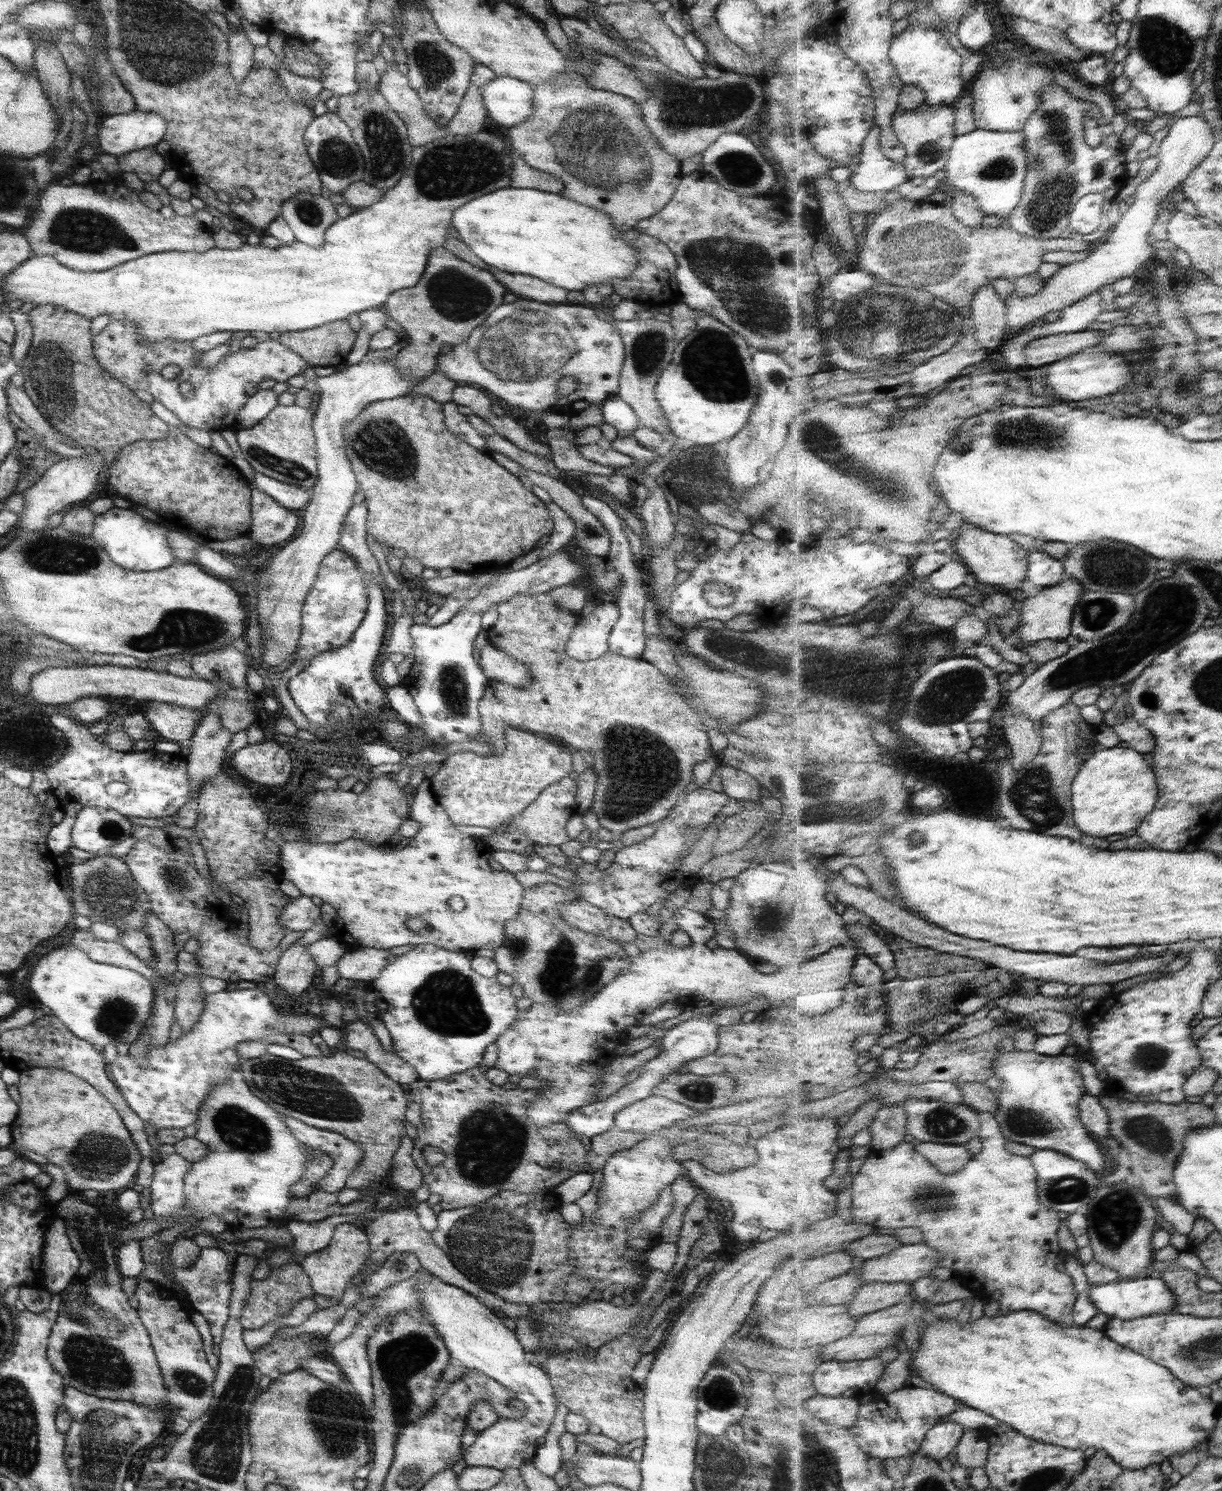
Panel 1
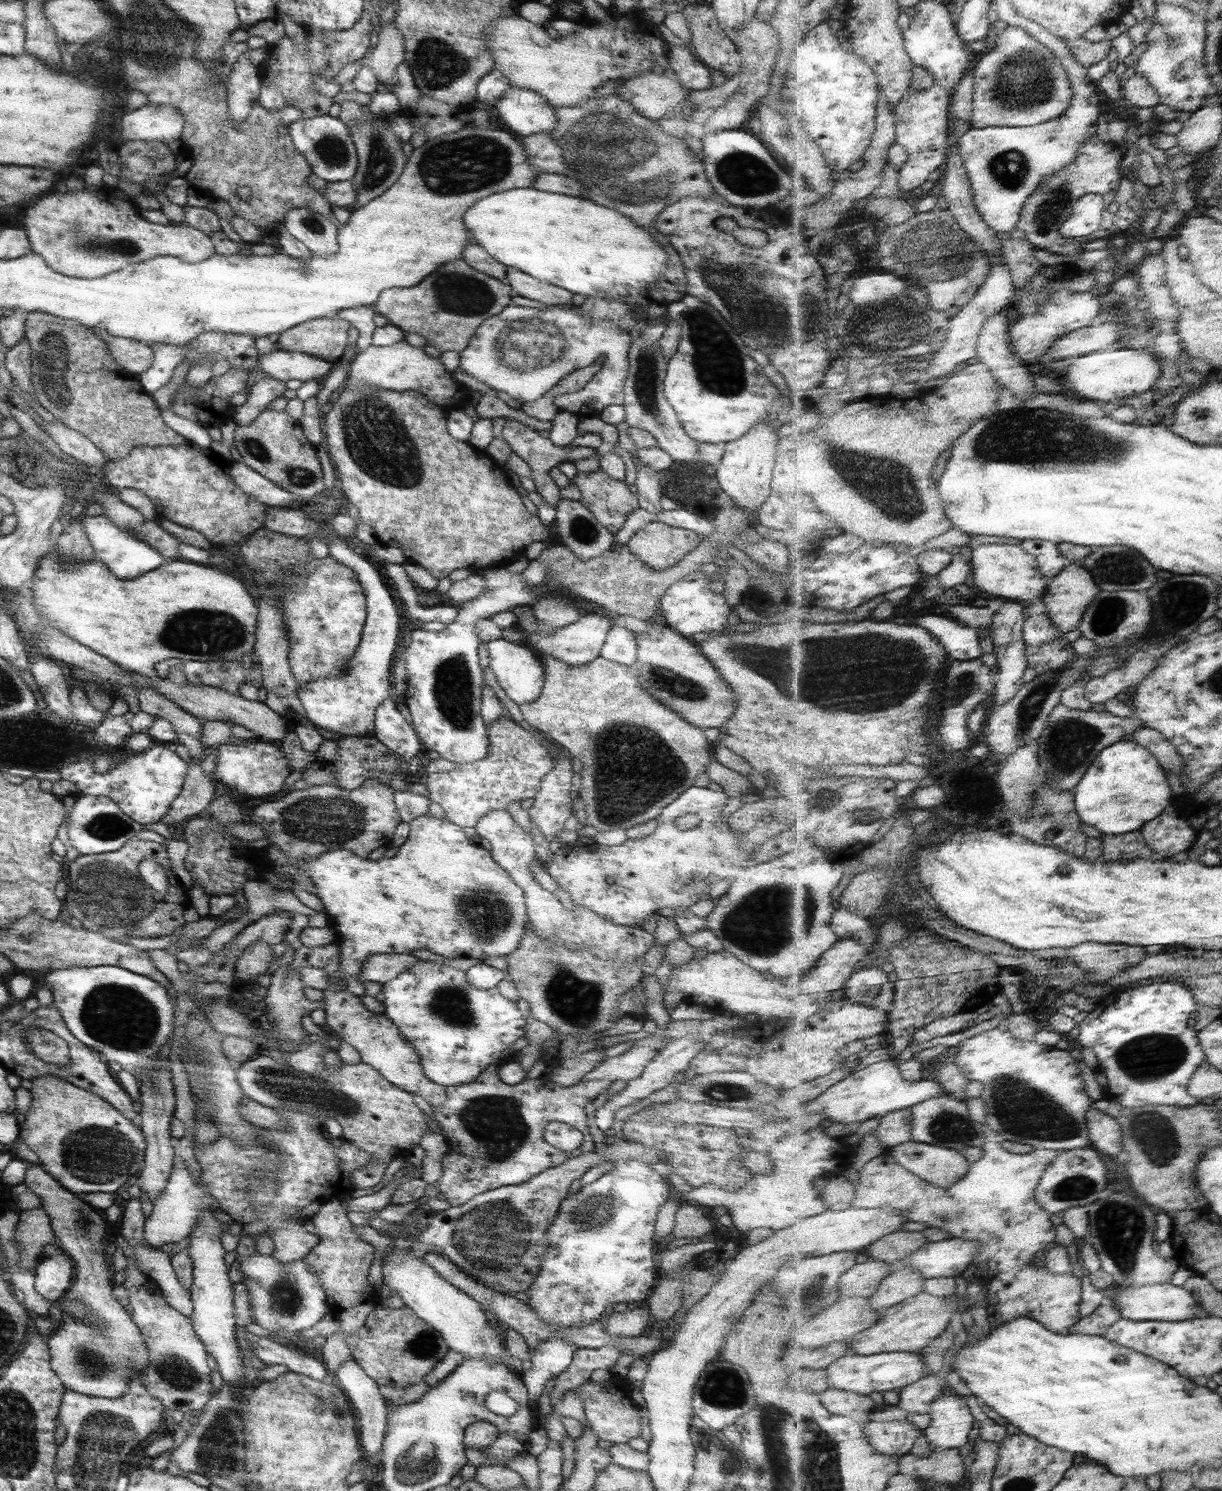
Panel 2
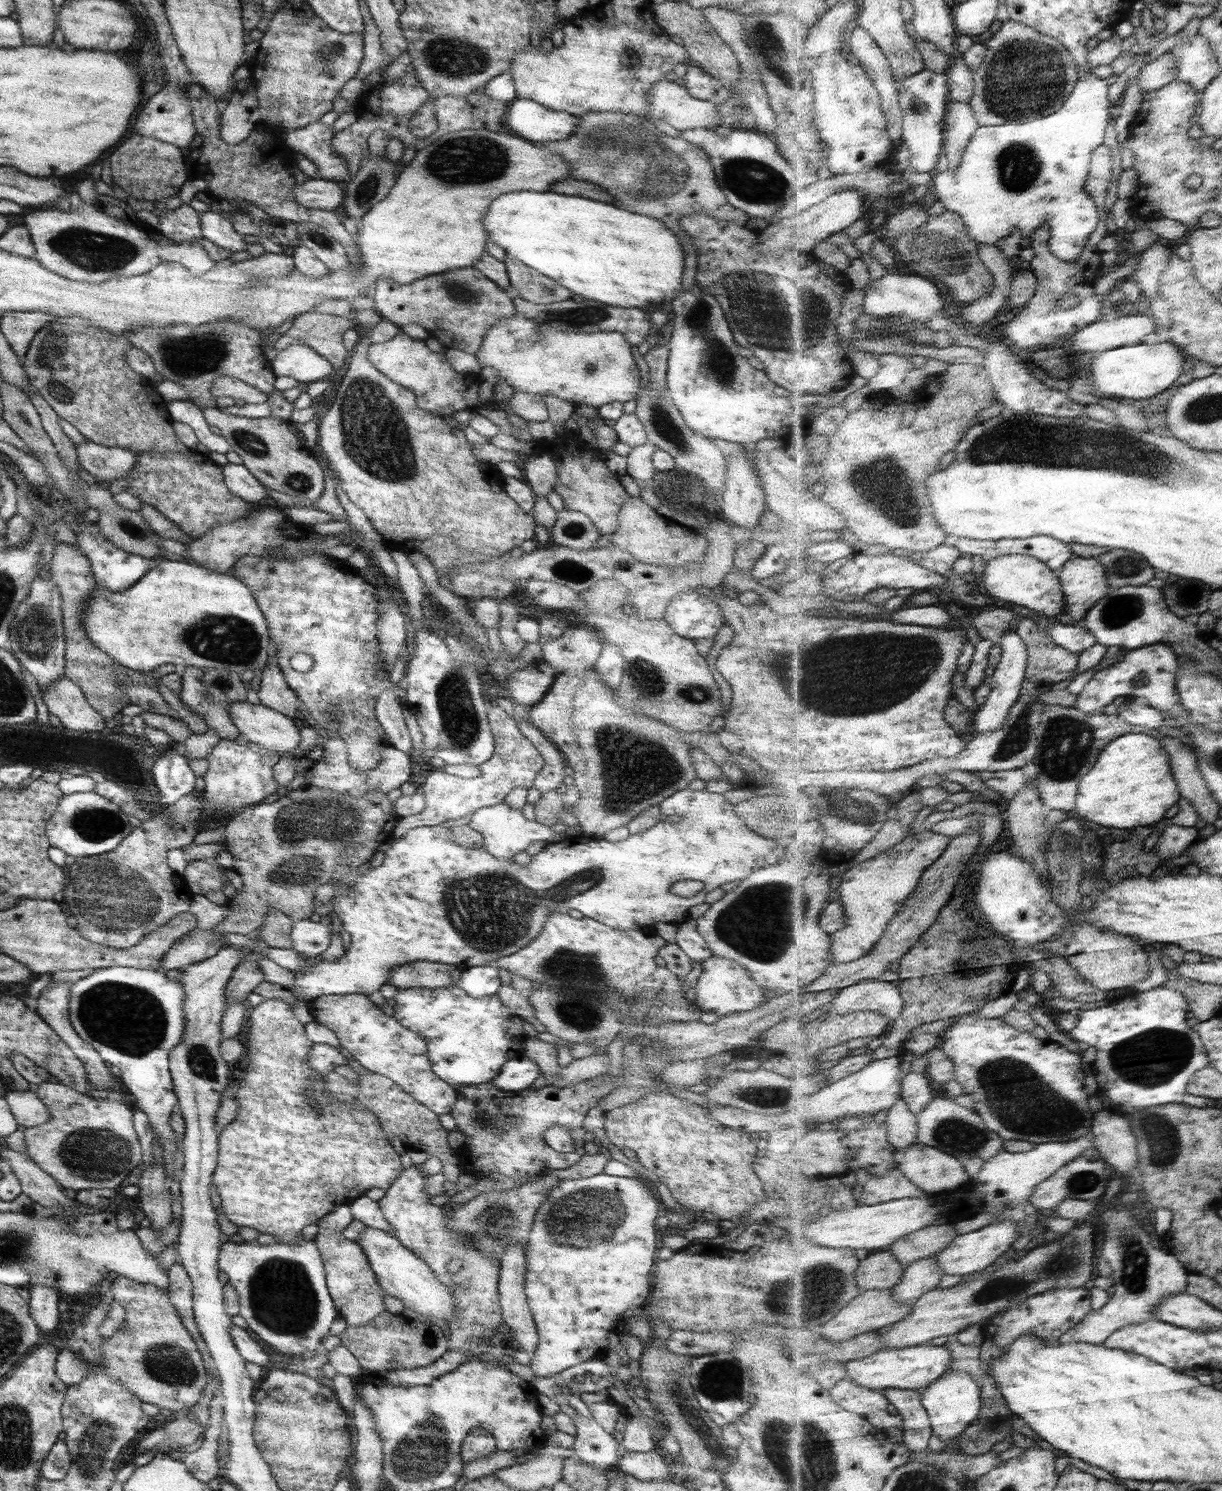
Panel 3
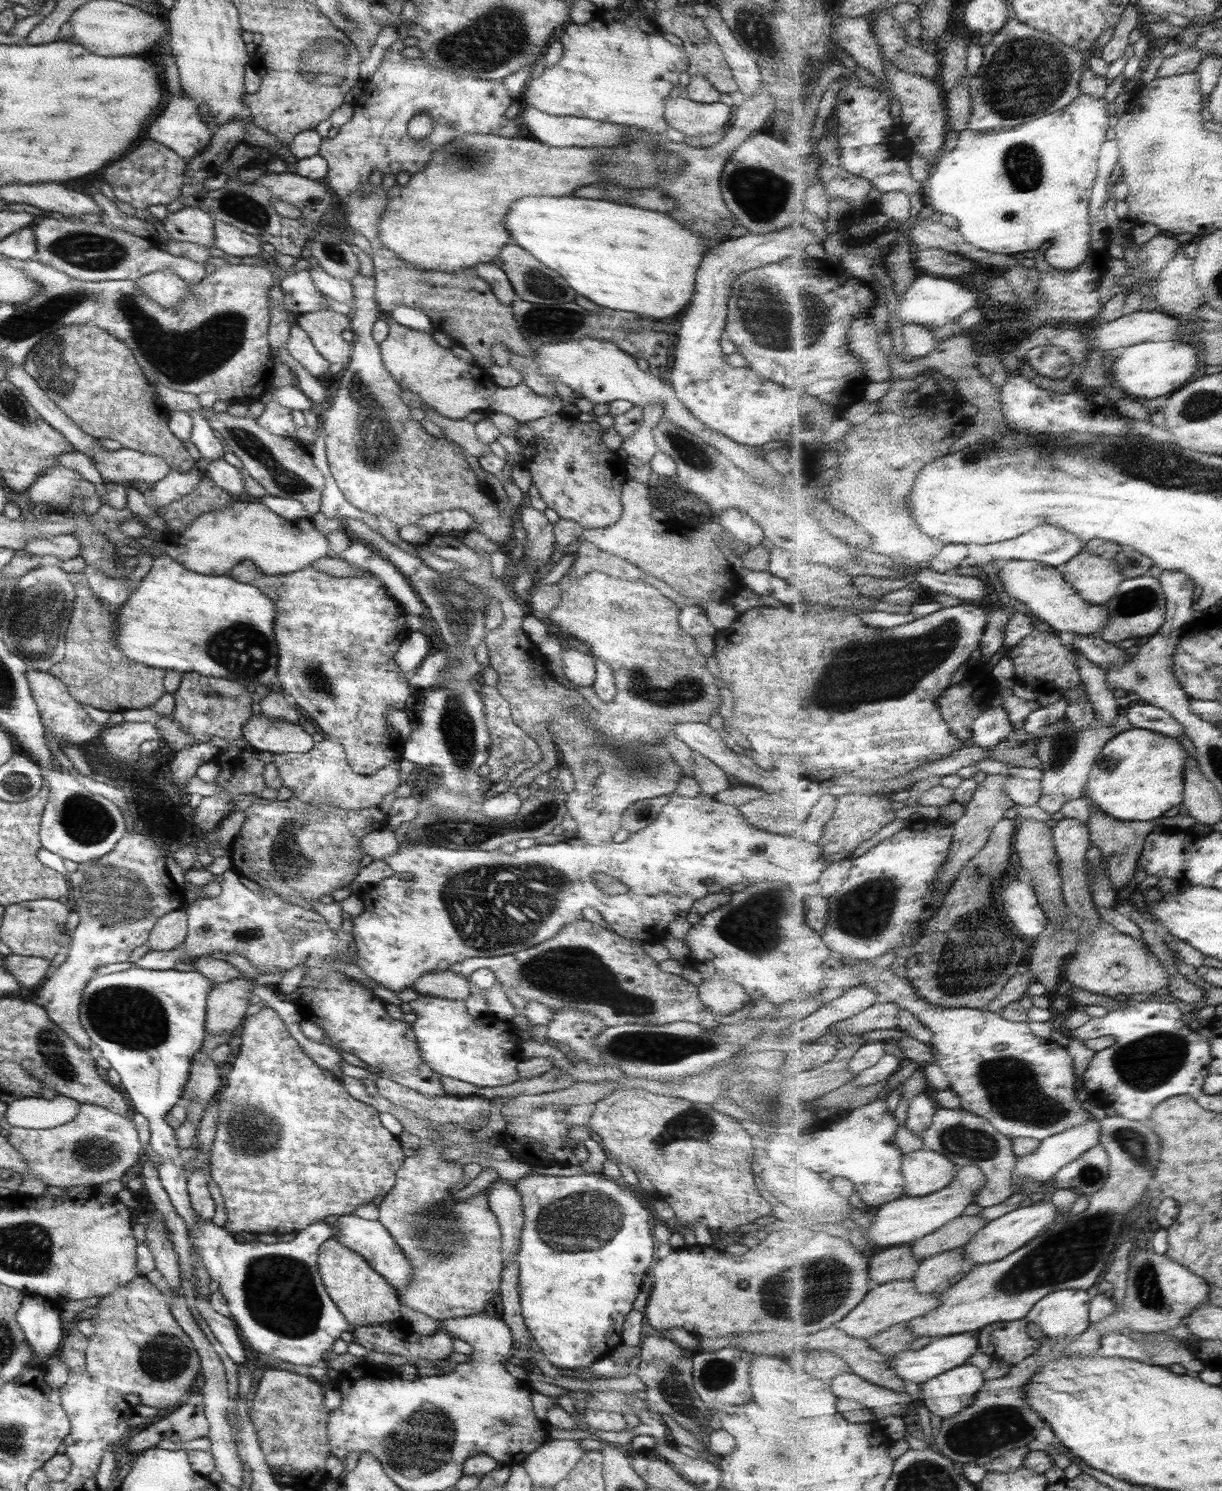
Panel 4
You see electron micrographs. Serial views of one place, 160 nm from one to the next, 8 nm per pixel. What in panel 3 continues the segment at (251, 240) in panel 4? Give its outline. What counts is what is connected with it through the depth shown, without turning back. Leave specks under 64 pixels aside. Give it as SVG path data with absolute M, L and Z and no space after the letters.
M217 212L199 213L201 237L209 240L227 252L239 252L245 249L247 238L237 234L232 225Z

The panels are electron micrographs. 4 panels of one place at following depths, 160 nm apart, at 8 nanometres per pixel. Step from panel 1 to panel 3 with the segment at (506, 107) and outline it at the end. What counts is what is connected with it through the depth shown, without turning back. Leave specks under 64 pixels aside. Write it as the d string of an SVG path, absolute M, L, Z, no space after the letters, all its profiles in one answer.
M516 99L507 104L503 122L517 137L534 144L565 140L577 131L577 120L565 112L545 109L531 100Z

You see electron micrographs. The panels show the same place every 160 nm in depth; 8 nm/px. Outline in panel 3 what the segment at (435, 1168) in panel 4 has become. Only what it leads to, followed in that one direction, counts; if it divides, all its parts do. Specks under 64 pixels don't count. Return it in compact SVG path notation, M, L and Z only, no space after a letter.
M416 1164L401 1169L377 1204L394 1237L431 1269L433 1276L452 1296L452 1317L445 1320L449 1339L446 1339L446 1351L431 1364L386 1372L382 1381L393 1386L426 1385L433 1382L438 1376L451 1372L465 1360L472 1358L467 1345L473 1338L477 1339L477 1344L489 1344L489 1337L505 1329L497 1304L498 1260L484 1255L469 1239L448 1229L446 1224L451 1210L447 1206L429 1204L430 1197L423 1190L427 1177Z

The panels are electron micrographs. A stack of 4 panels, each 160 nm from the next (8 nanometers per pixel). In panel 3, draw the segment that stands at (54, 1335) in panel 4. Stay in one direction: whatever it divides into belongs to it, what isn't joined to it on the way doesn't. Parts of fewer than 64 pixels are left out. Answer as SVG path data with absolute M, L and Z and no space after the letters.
M31 1286L28 1288L29 1300L26 1301L29 1316L35 1322L42 1338L53 1331L59 1320L62 1297L52 1286Z

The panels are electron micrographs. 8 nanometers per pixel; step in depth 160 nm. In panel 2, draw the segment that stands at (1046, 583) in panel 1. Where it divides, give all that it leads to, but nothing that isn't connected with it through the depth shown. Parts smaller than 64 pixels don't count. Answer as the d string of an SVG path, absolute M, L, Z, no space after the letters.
M1025 540L1021 542L1021 546L1036 558L1045 578L1058 576L1071 564L1071 560L1061 552L1060 546L1050 540Z

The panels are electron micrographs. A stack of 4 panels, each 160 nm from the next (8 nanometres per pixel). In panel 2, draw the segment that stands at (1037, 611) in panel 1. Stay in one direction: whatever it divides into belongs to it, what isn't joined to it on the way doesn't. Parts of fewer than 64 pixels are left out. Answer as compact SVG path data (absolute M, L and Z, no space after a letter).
M1075 562L1048 582L1047 593L1042 597L1045 614L1051 617L1053 626L1061 632L1078 630L1085 611L1099 595L1098 582L1085 566Z

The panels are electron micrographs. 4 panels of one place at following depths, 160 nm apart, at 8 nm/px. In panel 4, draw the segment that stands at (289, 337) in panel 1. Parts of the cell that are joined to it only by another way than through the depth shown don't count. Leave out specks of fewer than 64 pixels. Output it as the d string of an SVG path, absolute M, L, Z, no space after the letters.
M325 308L295 316L295 324L304 330L315 350L329 364L344 365L349 361L351 342L343 340L341 332L349 330L349 315Z

